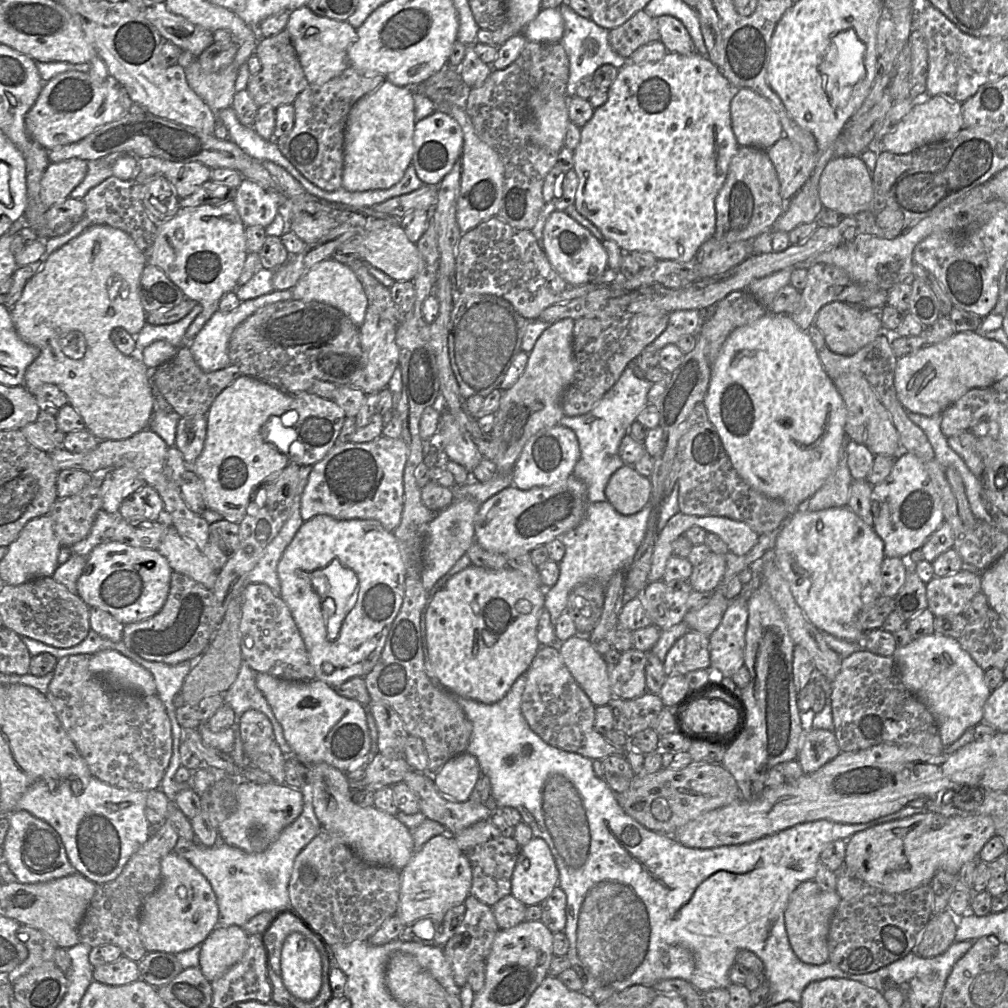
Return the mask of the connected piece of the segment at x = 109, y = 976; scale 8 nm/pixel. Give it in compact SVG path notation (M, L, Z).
M124 955L117 961L97 966L93 969L94 981L105 985L120 986L137 981L140 978L138 962Z

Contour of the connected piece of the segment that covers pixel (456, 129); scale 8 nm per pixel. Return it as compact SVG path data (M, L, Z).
M434 111L415 123L413 134L412 165L424 185L439 185L441 180L460 160L463 148L463 134L458 123L448 114Z

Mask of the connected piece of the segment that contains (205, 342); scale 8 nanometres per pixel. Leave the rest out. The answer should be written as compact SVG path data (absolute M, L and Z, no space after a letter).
M291 289L273 290L265 295L241 301L236 308L229 312L221 312L219 310L214 312L189 344L190 351L196 363L205 372L213 372L230 365L228 343L236 326L265 305L289 300L292 300Z

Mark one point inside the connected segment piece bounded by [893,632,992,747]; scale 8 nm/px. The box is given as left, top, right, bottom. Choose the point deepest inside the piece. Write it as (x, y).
(935, 668)

